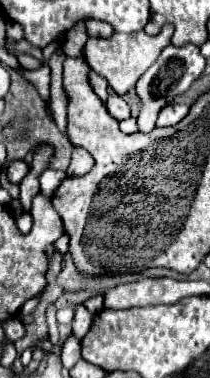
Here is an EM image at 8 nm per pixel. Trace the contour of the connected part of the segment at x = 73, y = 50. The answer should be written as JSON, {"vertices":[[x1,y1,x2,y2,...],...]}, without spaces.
{"vertices":[[79,20,79,22,65,34,65,44,63,44,65,56,81,56,85,42,87,42,85,20]]}

